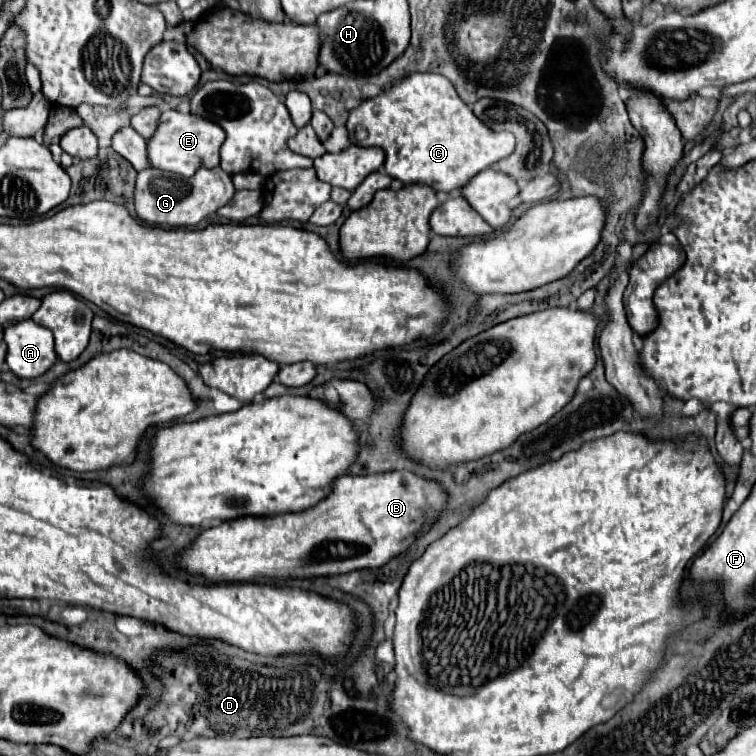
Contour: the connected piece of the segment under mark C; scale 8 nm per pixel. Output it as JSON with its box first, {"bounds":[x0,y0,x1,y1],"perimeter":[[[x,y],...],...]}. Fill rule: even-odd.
{"bounds":[347,73,515,191],"perimeter":[[[413,73],[401,83],[385,89],[375,99],[363,101],[349,113],[347,119],[349,139],[361,147],[381,147],[385,151],[385,171],[401,183],[423,183],[435,191],[453,191],[467,185],[467,179],[505,159],[515,149],[515,137],[507,131],[491,131],[483,125],[473,111],[457,97],[451,81],[435,73]]]}

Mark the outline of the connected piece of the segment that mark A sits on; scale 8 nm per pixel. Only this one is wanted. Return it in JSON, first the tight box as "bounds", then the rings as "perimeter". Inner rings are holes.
{"bounds":[5,319,57,379],"perimeter":[[[33,319],[9,325],[5,329],[5,343],[7,365],[17,377],[35,379],[57,361],[51,331],[37,325]]]}

